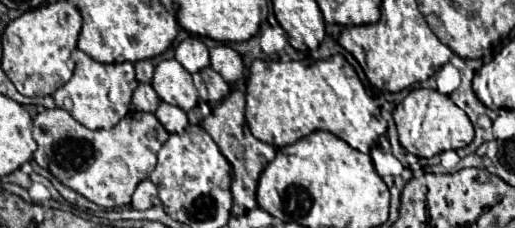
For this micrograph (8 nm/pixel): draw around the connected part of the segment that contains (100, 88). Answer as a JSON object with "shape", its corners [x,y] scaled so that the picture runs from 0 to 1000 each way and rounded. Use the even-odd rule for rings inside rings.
{"shape":[[[142,219],[142,263],[146,263],[146,316],[138,351],[103,412],[107,456],[130,482],[150,535],[157,535],[177,570],[219,561],[250,491],[254,412],[270,368],[262,333],[260,281],[184,272],[177,246],[169,246],[157,219]]]}

